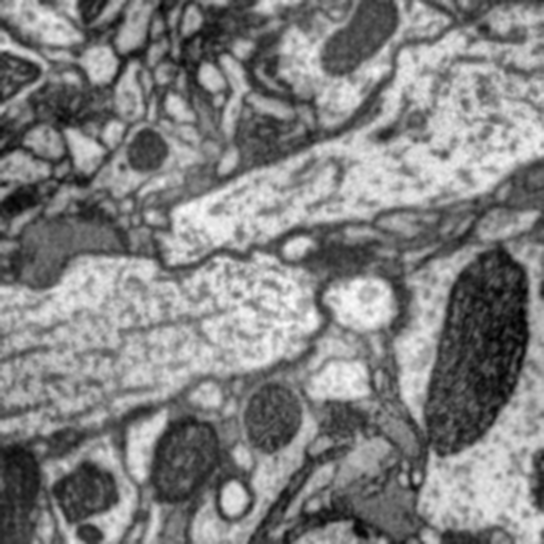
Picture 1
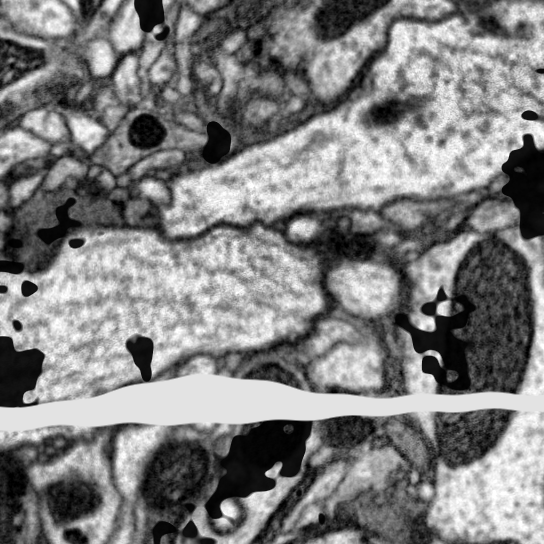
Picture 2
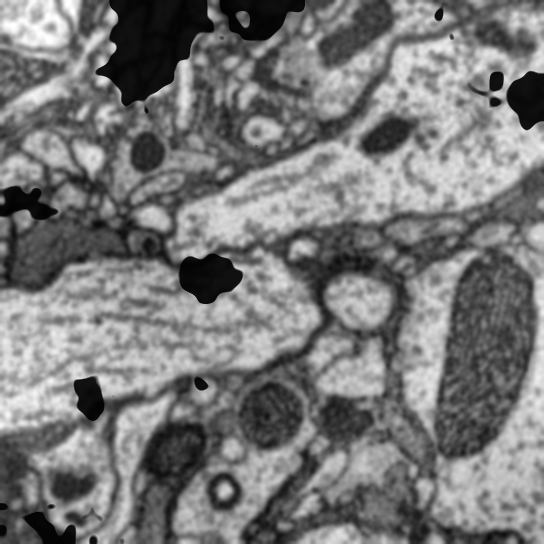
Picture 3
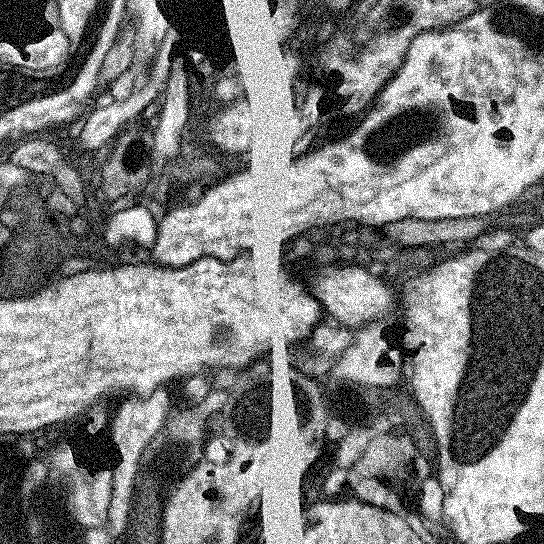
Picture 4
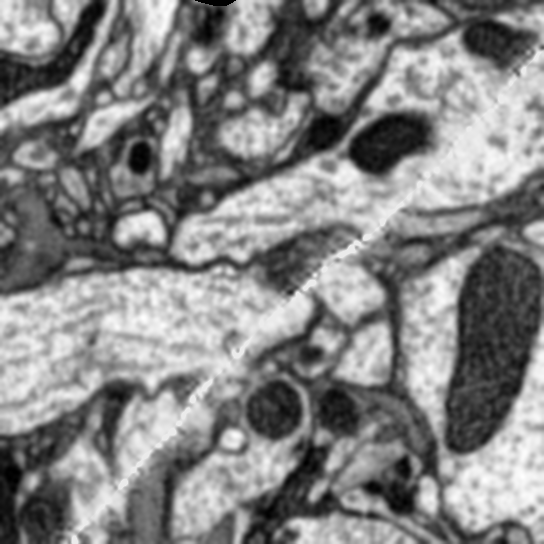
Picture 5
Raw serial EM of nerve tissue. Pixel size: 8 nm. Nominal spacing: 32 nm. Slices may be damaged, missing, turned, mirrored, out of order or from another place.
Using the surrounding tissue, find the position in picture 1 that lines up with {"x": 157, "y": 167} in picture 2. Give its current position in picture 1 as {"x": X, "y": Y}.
{"x": 157, "y": 194}

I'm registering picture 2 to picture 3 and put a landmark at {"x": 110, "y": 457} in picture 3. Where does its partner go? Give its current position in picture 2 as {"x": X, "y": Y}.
{"x": 111, "y": 477}

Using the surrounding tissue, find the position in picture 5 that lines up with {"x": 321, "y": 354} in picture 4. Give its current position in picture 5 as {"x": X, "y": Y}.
{"x": 318, "y": 356}

